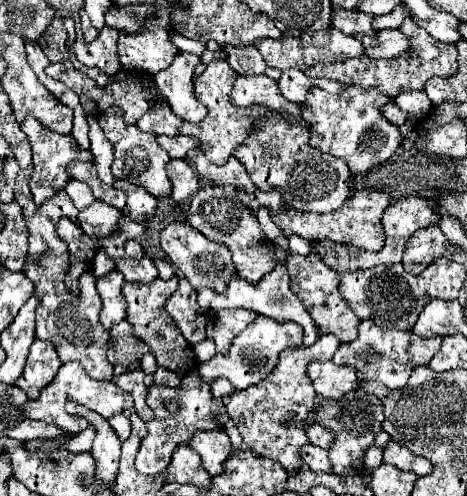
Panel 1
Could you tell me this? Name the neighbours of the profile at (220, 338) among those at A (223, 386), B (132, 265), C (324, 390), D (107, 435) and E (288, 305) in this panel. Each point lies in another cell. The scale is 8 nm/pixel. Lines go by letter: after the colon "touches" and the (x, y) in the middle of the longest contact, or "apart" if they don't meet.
A: apart
B: apart
C: apart
D: apart
E: touches (237, 308)

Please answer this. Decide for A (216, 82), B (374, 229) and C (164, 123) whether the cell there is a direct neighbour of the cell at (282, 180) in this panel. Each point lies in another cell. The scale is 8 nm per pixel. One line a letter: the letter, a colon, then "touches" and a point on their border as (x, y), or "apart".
A: touches (246, 108)
B: touches (320, 212)
C: apart

